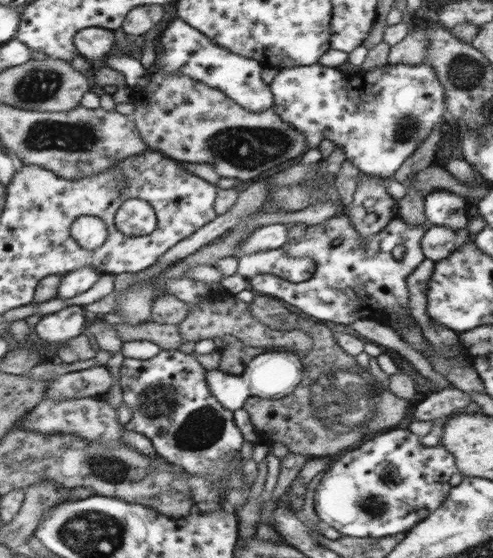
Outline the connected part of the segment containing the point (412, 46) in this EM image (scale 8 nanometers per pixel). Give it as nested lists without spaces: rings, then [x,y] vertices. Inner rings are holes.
[[[419,27],[413,29],[399,43],[390,46],[388,63],[417,65],[424,61],[428,50],[427,32]]]

